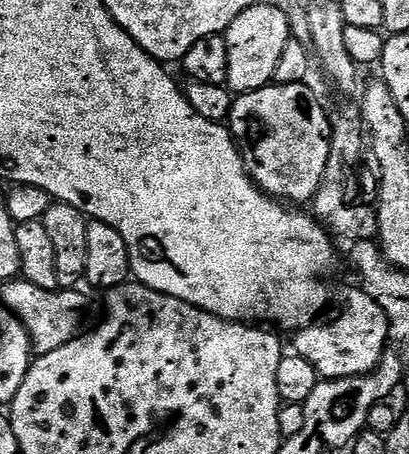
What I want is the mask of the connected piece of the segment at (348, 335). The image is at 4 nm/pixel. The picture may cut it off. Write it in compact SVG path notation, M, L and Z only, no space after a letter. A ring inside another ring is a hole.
M351 284L347 290L338 294L342 301L342 315L331 322L318 322L307 324L293 335L293 353L300 355L312 368L316 368L319 379L351 378L352 376L364 376L375 370L380 360L388 353L391 345L390 321L372 296L364 292L357 285Z

